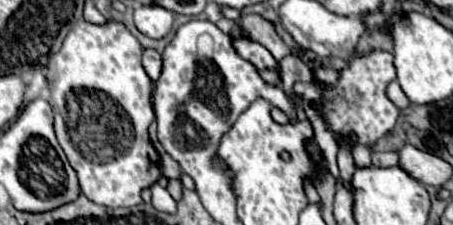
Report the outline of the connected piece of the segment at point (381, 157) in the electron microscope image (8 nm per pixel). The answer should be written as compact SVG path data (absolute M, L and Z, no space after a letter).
M374 152L372 154L372 164L374 166L388 168L388 166L398 166L398 162L400 162L398 152Z

